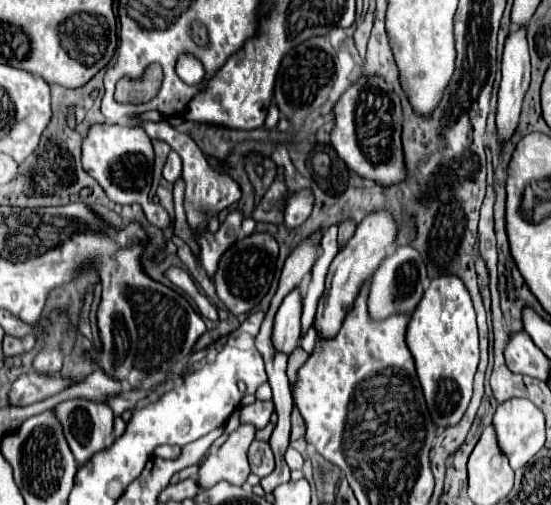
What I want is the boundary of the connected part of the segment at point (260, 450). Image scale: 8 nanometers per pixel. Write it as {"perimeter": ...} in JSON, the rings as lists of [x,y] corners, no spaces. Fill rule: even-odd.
{"perimeter":[[[254,441],[248,449],[248,463],[250,471],[258,477],[266,477],[274,471],[274,455],[270,453],[270,445],[266,441]]]}

